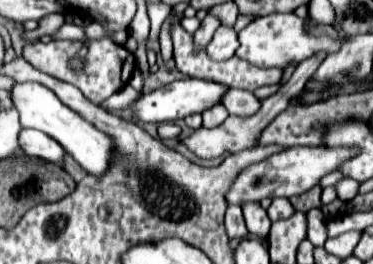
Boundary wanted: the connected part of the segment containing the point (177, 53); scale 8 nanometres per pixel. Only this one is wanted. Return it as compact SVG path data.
M175 23L171 25L171 39L173 43L173 59L175 66L181 73L189 75L189 77L197 77L197 79L207 79L207 81L215 81L215 83L221 83L225 87L239 87L239 89L247 89L247 91L253 91L257 87L263 87L263 85L273 85L273 83L279 83L279 79L283 77L283 69L259 69L239 57L231 57L227 61L213 61L209 59L207 51L205 49L195 49L193 45L193 33L187 33L181 23Z

